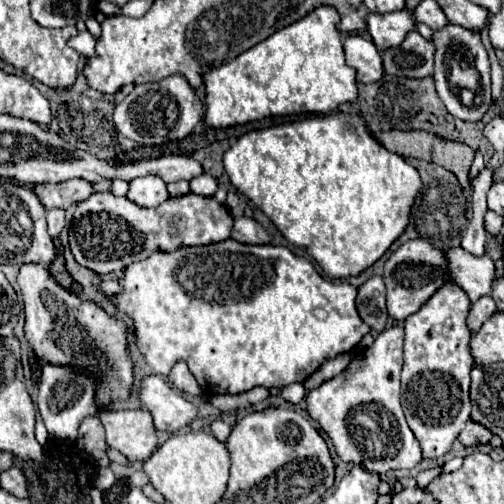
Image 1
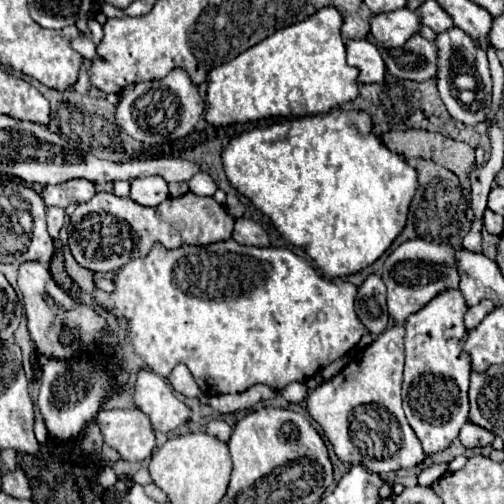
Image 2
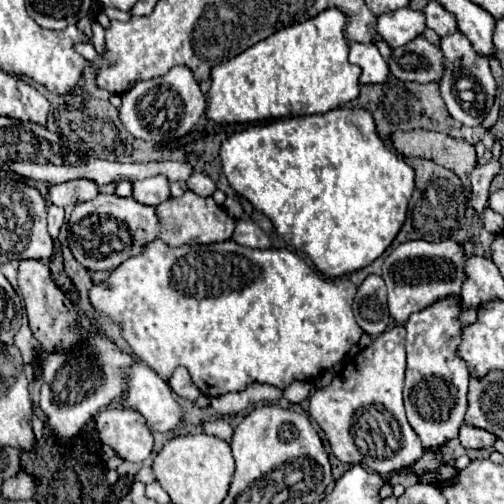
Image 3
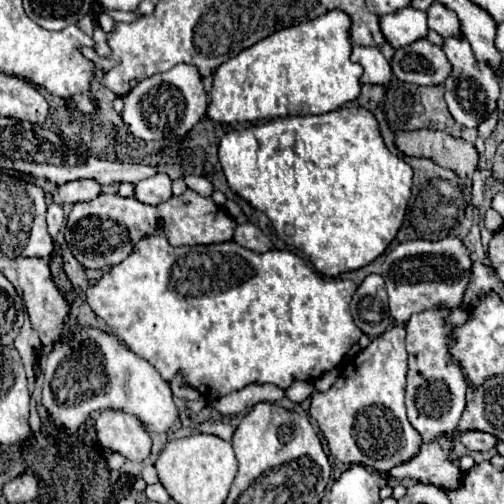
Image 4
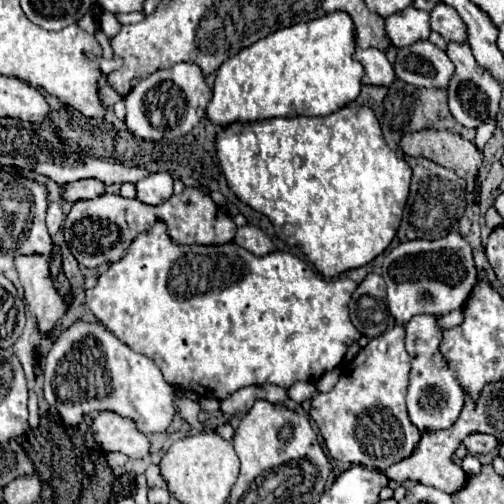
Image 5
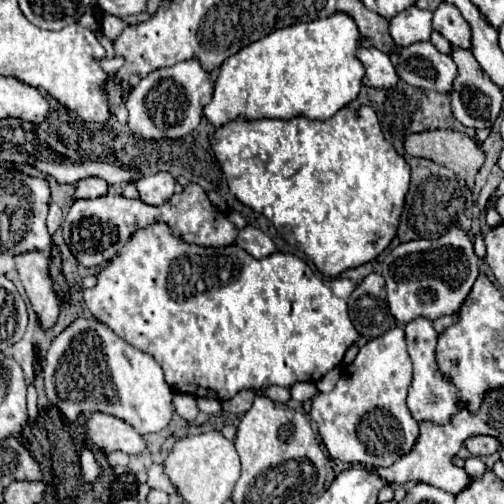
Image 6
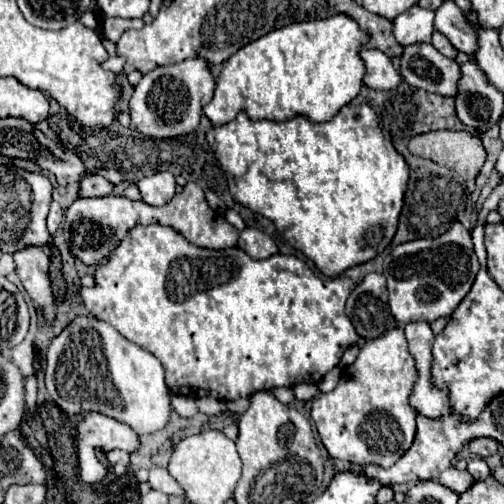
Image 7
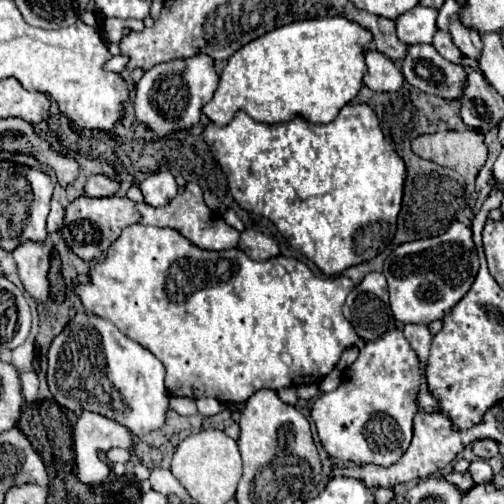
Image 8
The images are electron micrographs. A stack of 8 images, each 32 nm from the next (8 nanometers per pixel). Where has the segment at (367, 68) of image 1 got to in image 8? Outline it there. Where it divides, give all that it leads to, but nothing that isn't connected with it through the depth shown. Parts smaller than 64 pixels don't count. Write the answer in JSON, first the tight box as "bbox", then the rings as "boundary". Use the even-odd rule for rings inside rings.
{"bbox":[364,50,404,92],"boundary":[[[366,50],[366,74],[364,74],[364,84],[376,92],[394,92],[402,86],[404,76],[400,70],[396,70],[394,62],[388,60],[382,52],[376,50]]]}

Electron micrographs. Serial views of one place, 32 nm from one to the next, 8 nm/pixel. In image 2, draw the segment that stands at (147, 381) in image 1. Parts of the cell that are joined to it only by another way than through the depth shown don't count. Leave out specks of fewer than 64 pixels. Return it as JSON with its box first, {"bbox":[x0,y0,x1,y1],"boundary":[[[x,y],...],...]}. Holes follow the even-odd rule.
{"bbox":[134,372,192,432],"boundary":[[[154,372],[138,374],[134,402],[150,416],[154,430],[160,432],[174,432],[192,416],[192,408],[178,398],[178,394],[170,388],[168,382],[164,382],[162,376]]]}

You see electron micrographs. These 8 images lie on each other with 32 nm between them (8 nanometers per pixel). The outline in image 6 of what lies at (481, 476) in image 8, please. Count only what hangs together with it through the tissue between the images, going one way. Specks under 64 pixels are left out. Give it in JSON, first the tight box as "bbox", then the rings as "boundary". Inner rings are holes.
{"bbox":[464,458,486,478],"boundary":[[[468,458],[468,460],[466,460],[466,464],[464,464],[464,470],[466,470],[472,478],[476,478],[476,476],[484,474],[486,464],[484,464],[480,458]]]}

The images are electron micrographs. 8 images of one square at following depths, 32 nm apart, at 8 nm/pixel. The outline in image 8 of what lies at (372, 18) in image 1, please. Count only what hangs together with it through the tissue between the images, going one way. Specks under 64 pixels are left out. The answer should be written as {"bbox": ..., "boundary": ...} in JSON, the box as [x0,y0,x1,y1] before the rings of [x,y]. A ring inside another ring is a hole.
{"bbox":[396,6,438,44],"boundary":[[[416,6],[408,12],[404,12],[404,16],[396,18],[396,36],[400,42],[404,44],[422,44],[422,42],[432,42],[436,28],[436,14],[438,10],[434,8],[424,8],[424,6]]]}

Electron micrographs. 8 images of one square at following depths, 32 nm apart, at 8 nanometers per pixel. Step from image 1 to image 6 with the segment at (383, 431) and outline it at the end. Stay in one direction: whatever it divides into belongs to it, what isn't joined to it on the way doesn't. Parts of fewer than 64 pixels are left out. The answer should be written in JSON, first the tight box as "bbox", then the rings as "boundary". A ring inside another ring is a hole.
{"bbox":[310,328,418,468],"boundary":[[[392,328],[384,332],[378,338],[372,338],[364,346],[364,354],[358,354],[358,358],[344,368],[342,378],[334,386],[332,392],[328,394],[318,394],[312,398],[312,410],[310,416],[318,426],[318,432],[322,436],[322,442],[328,450],[328,454],[336,460],[350,462],[350,464],[362,464],[368,468],[388,468],[404,452],[412,450],[412,444],[416,444],[416,428],[418,424],[410,416],[406,408],[406,394],[408,386],[412,380],[412,362],[406,352],[406,340],[404,340],[404,330],[402,328]]]}

